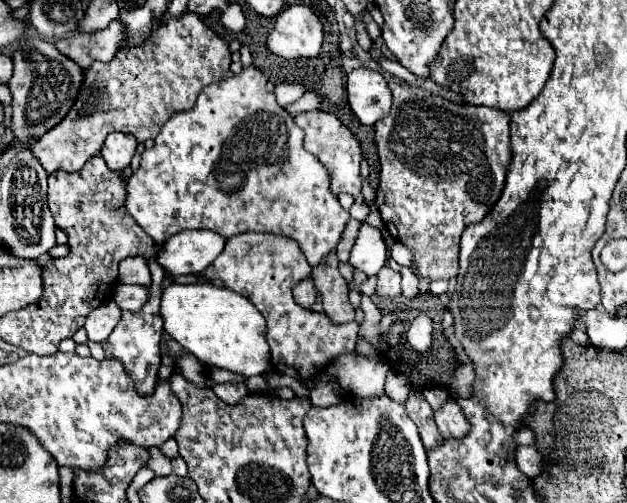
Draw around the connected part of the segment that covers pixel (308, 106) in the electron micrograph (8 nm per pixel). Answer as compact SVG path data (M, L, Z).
M306 92L300 100L296 100L294 104L290 104L286 110L296 116L298 112L304 112L304 110L318 110L320 108L320 96L316 92Z

